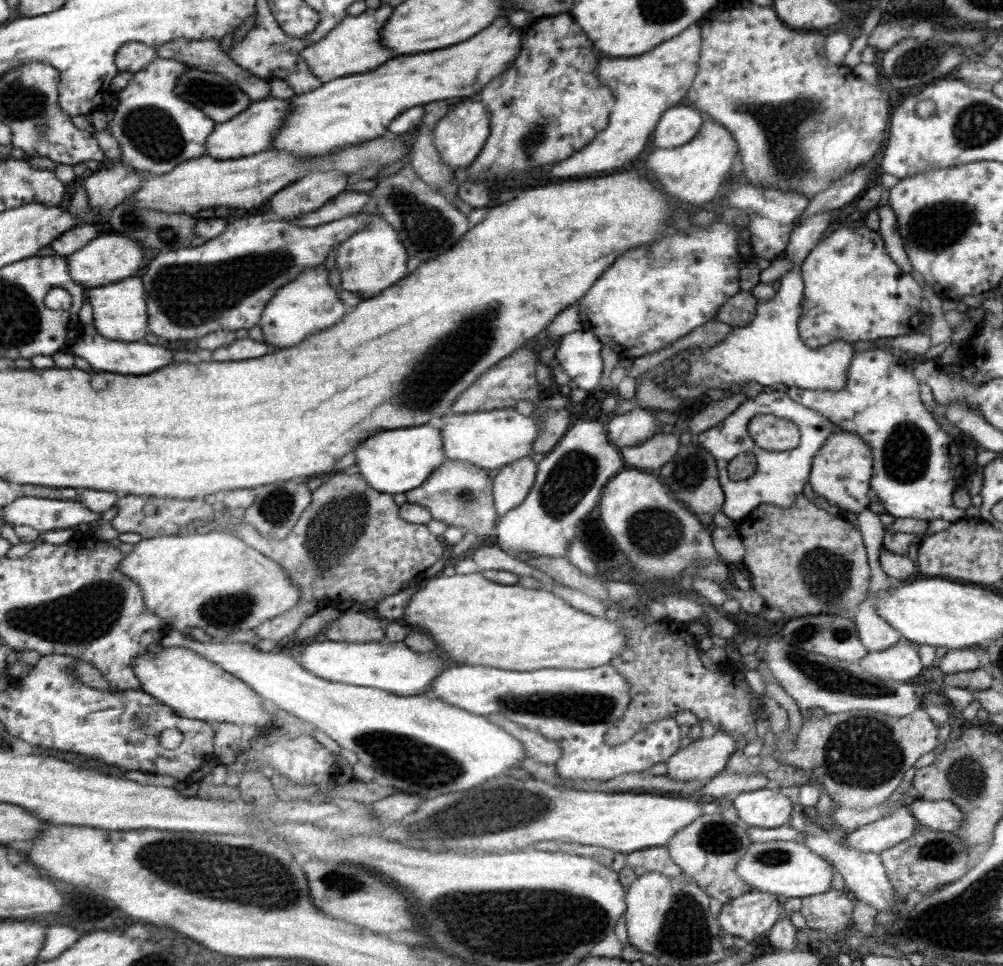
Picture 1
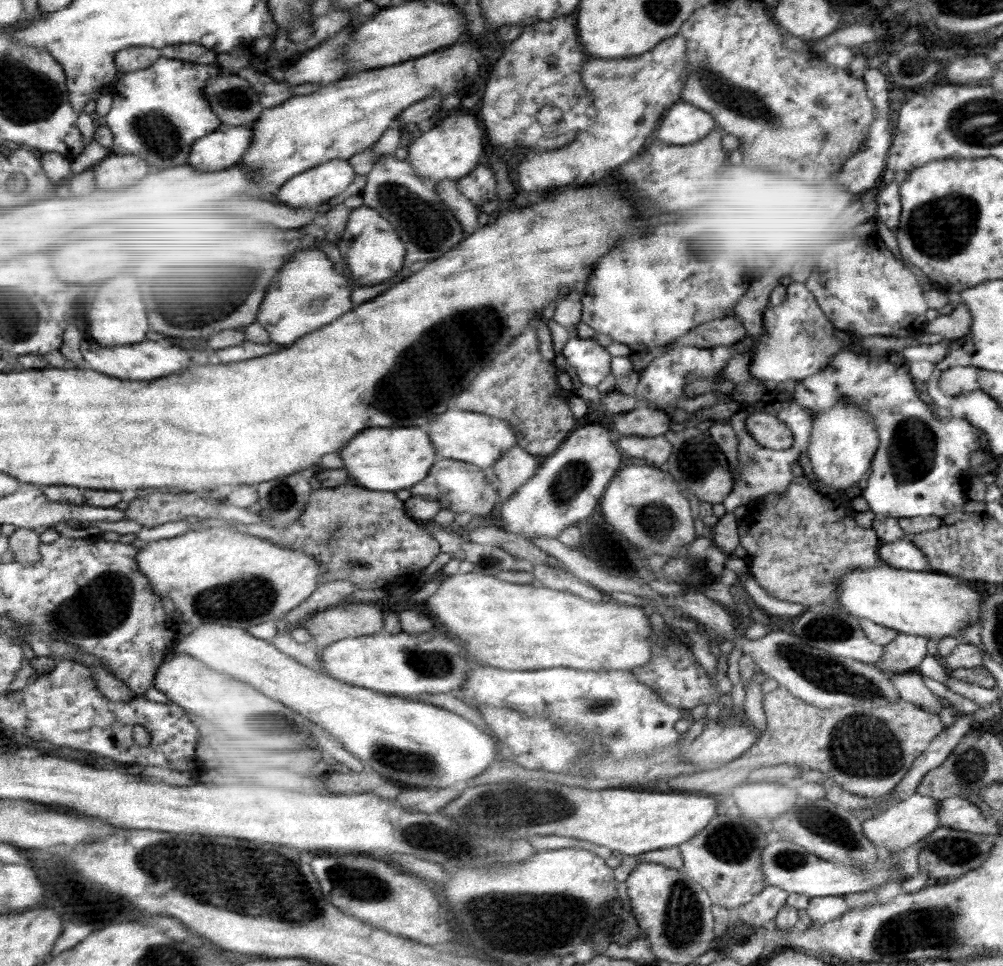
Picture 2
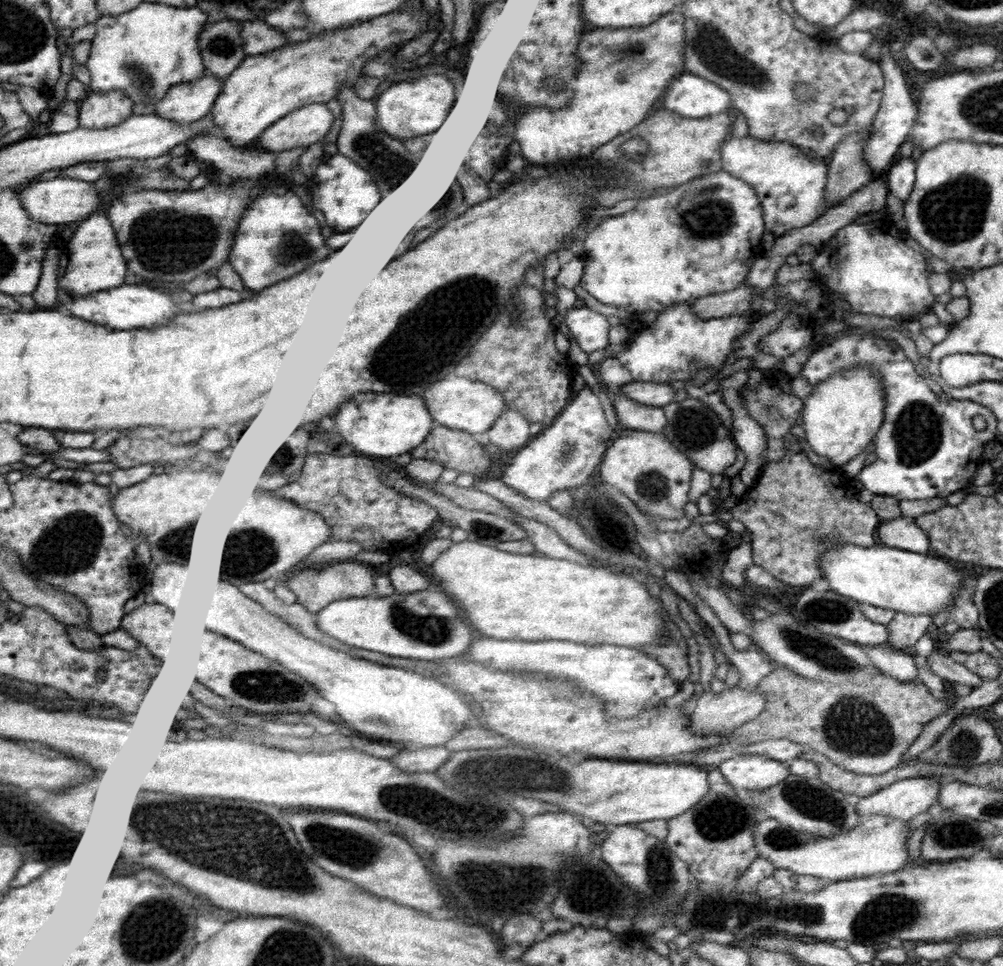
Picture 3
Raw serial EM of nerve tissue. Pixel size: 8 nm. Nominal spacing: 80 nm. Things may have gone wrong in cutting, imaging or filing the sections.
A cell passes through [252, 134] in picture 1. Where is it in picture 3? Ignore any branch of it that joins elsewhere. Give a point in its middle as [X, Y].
[189, 103]

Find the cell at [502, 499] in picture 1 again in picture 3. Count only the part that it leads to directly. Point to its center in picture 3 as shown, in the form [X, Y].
[511, 432]

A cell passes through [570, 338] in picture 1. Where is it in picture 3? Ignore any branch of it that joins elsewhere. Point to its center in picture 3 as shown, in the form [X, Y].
[589, 330]

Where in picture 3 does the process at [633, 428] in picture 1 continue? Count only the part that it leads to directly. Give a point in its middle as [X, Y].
[656, 395]

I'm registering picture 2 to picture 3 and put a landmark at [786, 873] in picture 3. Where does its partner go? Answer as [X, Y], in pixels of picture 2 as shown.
[803, 895]

